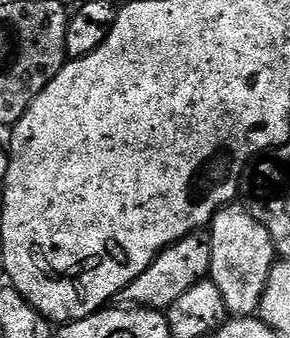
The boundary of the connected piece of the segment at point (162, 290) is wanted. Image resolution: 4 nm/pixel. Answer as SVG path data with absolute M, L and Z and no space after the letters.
M194 235L177 241L162 251L151 263L151 267L147 267L147 271L143 271L143 275L139 275L139 279L135 279L119 294L120 304L125 307L168 310L169 306L175 303L175 299L187 295L187 291L191 291L191 287L195 287L200 281L208 278L211 257L212 243L208 236Z

